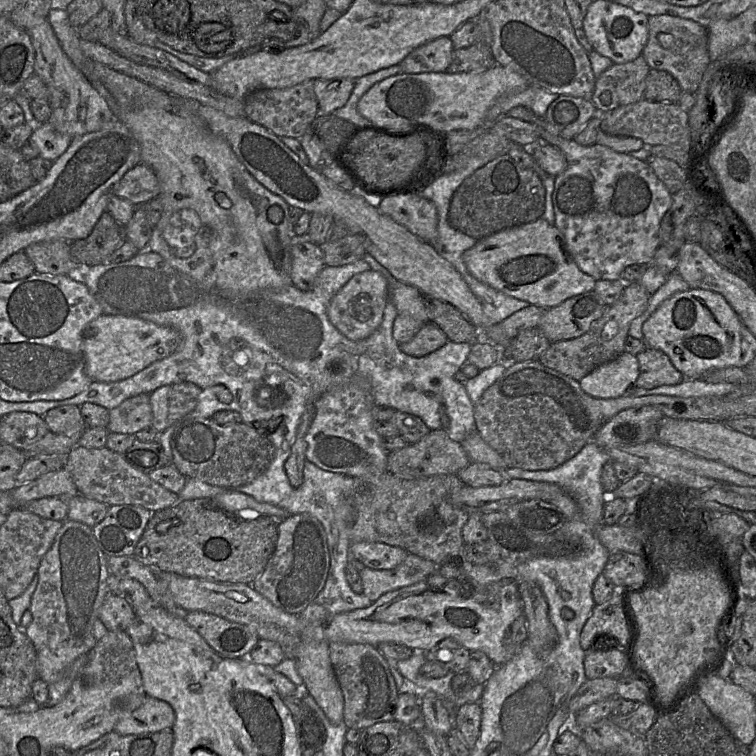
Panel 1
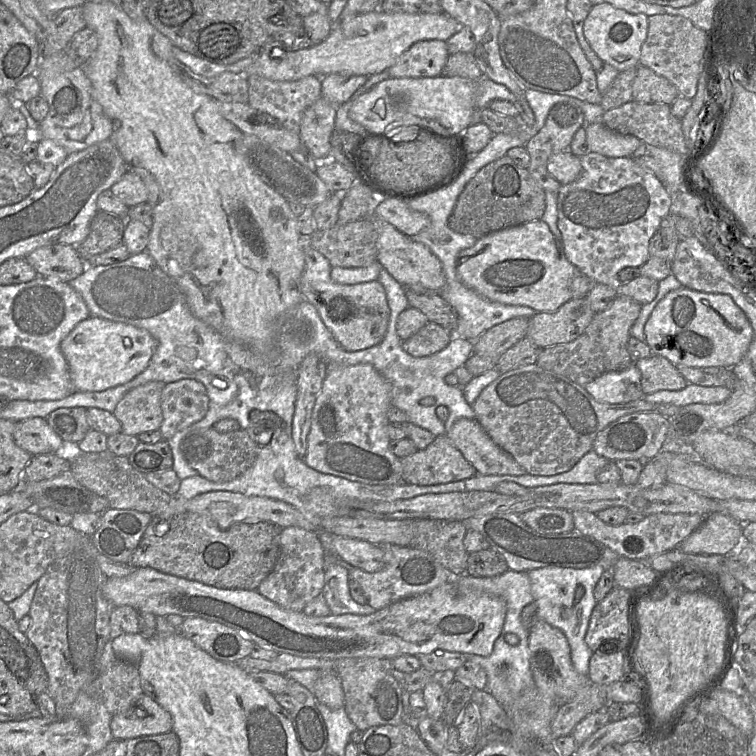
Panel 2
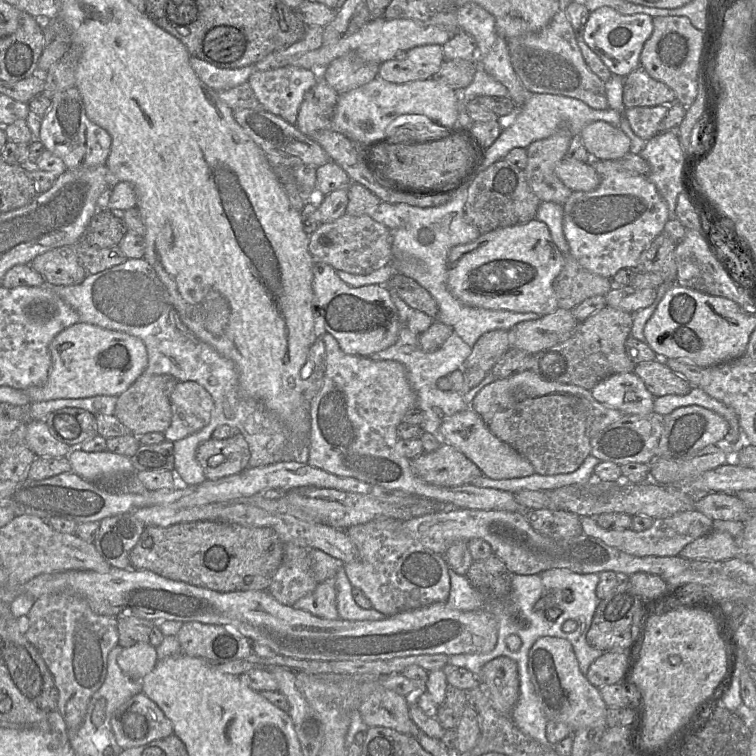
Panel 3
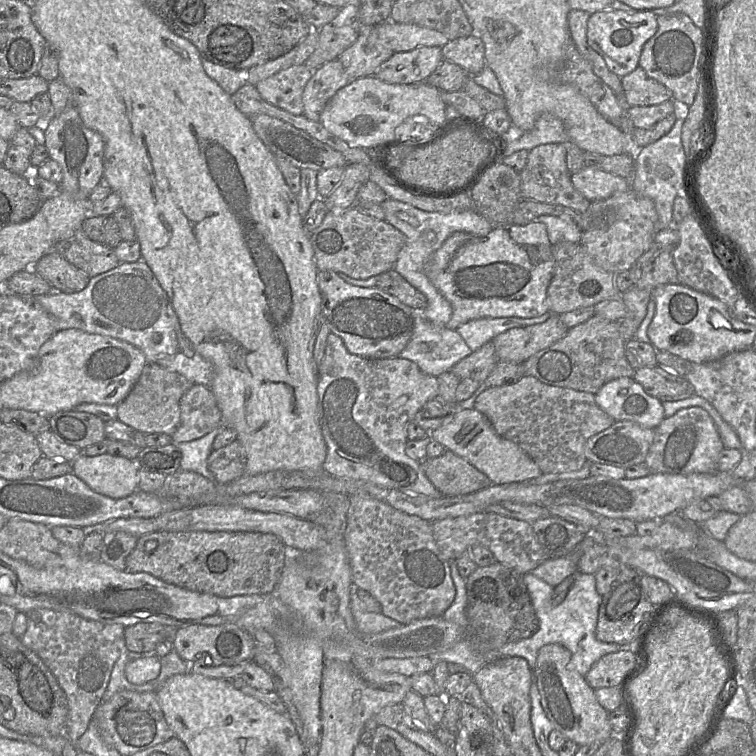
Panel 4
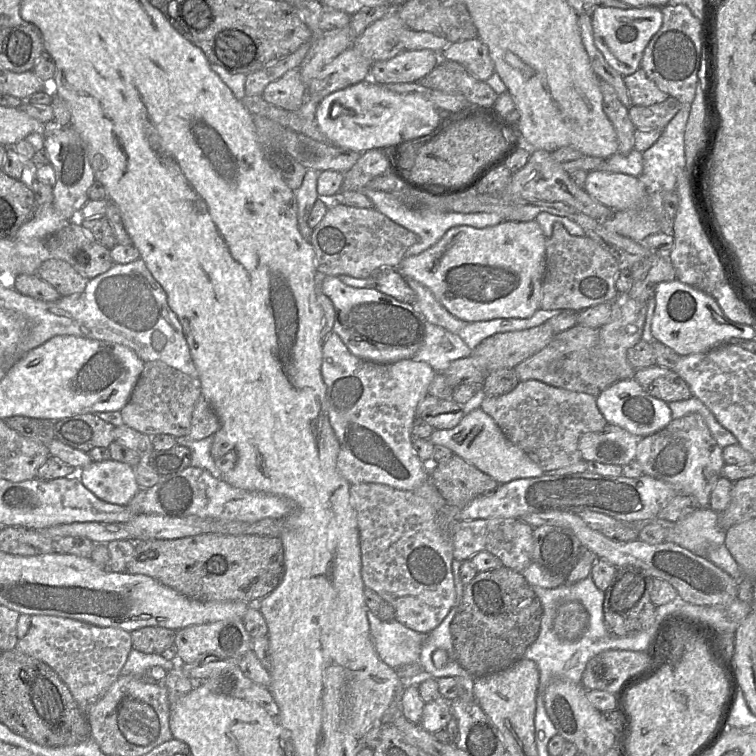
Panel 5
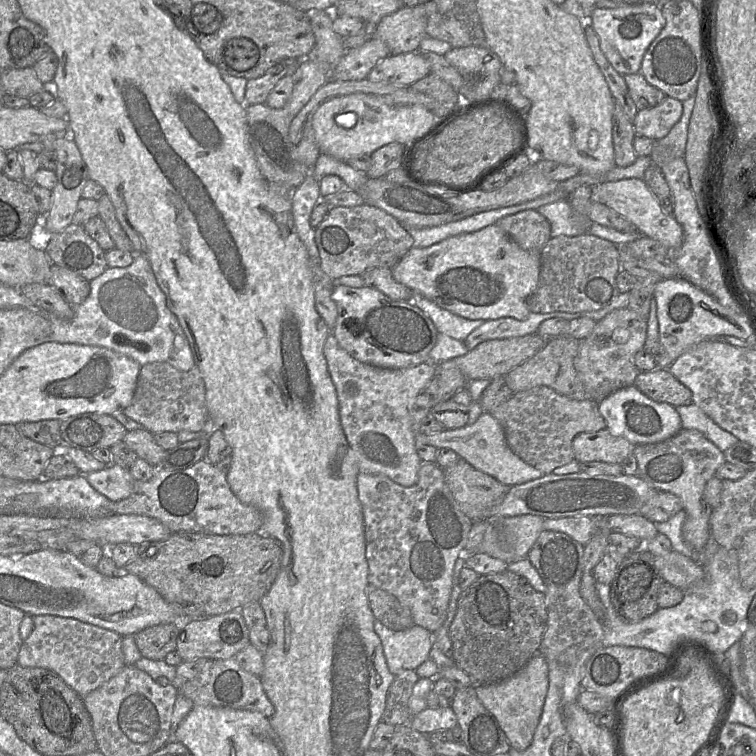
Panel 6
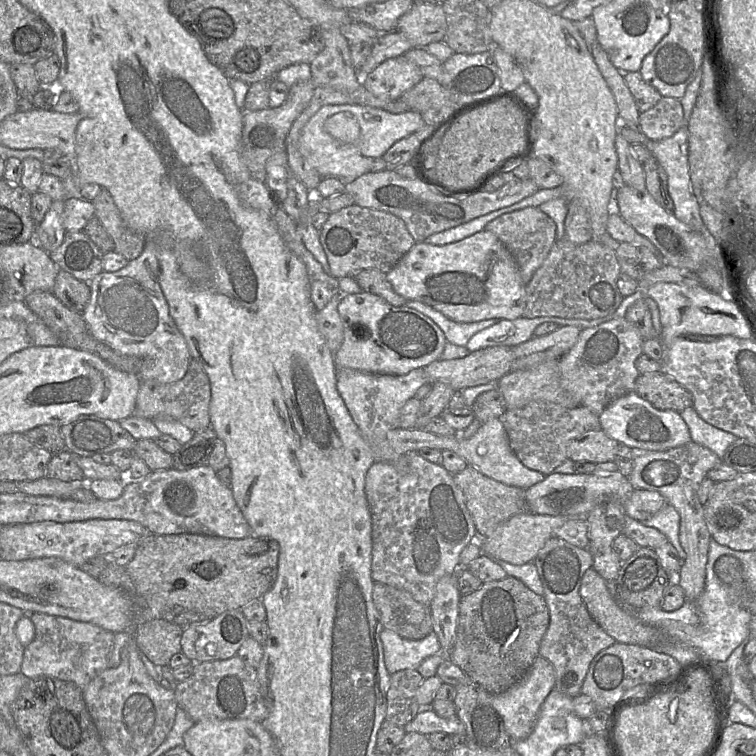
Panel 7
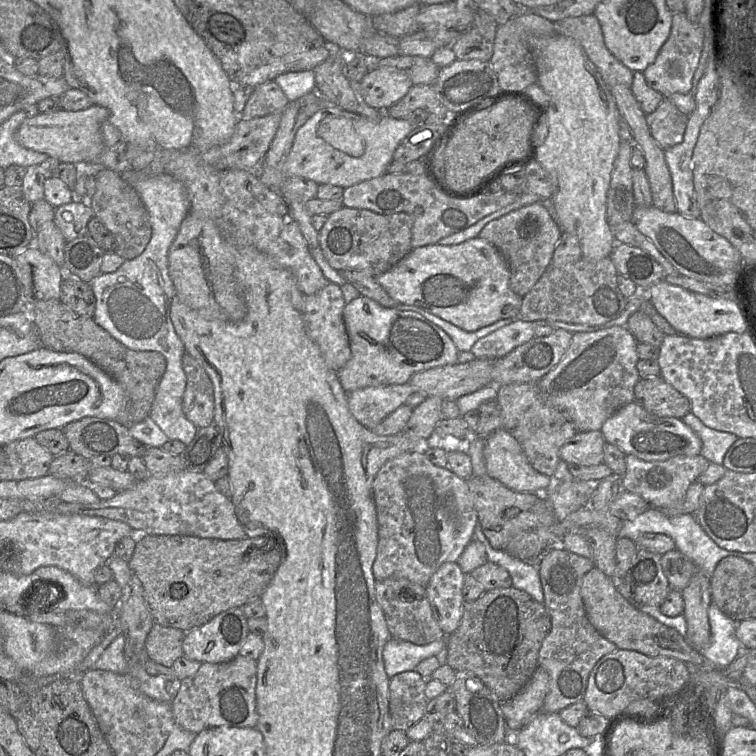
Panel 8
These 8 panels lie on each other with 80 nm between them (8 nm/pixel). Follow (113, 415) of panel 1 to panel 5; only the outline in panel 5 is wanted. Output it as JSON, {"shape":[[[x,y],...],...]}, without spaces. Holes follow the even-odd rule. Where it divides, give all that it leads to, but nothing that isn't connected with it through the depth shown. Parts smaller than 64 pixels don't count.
{"shape":[[[161,361],[146,362],[129,401],[120,410],[124,424],[149,436],[169,434],[187,436],[192,413],[202,396],[197,378],[193,378]]]}

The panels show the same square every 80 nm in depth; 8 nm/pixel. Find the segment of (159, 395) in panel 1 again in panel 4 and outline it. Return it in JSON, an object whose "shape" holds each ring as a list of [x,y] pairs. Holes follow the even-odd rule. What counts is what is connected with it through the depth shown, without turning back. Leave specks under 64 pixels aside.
{"shape":[[[192,384],[180,400],[180,424],[173,443],[201,438],[220,426],[222,414],[209,387]]]}

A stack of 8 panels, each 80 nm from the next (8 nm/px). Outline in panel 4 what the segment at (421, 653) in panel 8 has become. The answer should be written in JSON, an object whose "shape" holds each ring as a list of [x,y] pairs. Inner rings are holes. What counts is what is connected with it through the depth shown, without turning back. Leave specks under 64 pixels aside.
{"shape":[[[352,586],[350,592],[350,608],[353,614],[356,630],[364,634],[376,634],[401,625],[383,613],[368,612],[355,593]]]}

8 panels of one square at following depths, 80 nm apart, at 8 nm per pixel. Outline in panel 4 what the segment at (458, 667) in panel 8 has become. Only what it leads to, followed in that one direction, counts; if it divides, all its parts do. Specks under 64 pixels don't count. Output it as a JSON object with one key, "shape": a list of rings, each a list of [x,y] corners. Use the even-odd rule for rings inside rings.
{"shape":[[[499,562],[477,567],[466,579],[466,590],[467,623],[460,634],[474,652],[488,657],[504,645],[529,638],[537,631],[539,621],[522,574]]]}

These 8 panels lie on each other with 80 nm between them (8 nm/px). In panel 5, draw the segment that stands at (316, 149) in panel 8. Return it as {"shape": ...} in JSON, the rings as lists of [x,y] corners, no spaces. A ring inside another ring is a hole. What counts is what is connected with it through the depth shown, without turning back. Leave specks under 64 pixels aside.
{"shape":[[[368,78],[323,98],[315,118],[330,144],[363,153],[370,149],[398,147],[410,139],[429,134],[441,119],[441,112],[420,93],[396,93]]]}

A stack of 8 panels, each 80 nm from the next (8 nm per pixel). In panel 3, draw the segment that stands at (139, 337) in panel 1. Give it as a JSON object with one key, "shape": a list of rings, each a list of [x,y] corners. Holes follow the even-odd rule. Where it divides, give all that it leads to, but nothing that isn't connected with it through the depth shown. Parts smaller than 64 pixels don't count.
{"shape":[[[79,322],[61,331],[50,343],[52,365],[46,383],[24,390],[30,402],[98,395],[118,397],[145,371],[148,354],[144,342],[130,334]]]}

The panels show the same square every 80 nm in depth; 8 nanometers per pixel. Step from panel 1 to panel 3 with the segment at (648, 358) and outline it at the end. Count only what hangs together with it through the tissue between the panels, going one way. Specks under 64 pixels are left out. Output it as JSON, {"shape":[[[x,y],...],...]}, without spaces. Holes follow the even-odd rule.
{"shape":[[[661,358],[637,364],[635,365],[633,372],[642,379],[646,389],[654,397],[665,395],[686,395],[692,389],[691,384],[683,377],[671,370]]]}

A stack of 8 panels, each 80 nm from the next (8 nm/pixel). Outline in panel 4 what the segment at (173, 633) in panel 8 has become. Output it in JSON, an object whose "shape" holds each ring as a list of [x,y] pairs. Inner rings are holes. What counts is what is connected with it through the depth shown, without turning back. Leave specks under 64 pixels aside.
{"shape":[[[137,623],[132,626],[125,627],[124,638],[125,644],[129,651],[141,654],[155,654],[156,647],[159,643],[168,639],[166,628],[172,626],[164,626],[159,623]]]}

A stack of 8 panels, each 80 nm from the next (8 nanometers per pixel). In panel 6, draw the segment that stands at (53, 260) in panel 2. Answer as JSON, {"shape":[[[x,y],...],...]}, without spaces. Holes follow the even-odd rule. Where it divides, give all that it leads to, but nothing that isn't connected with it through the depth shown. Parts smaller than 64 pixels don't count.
{"shape":[[[52,264],[47,284],[58,290],[73,307],[83,303],[90,293],[89,281],[71,270]]]}

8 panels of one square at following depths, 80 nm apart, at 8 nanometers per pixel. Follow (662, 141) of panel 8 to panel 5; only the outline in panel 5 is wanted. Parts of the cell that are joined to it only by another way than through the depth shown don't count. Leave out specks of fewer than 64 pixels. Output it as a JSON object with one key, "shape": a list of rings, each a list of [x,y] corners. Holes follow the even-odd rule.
{"shape":[[[669,96],[665,101],[651,106],[632,105],[629,118],[635,129],[664,129],[681,109],[681,103]]]}

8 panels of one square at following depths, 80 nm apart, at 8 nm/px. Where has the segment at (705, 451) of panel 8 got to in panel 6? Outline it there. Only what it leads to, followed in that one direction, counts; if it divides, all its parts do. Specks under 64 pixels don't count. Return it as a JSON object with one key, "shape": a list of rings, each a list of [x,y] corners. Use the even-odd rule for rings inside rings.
{"shape":[[[694,403],[676,406],[675,410],[680,415],[682,428],[701,432],[722,452],[738,441],[733,434],[718,426]]]}

